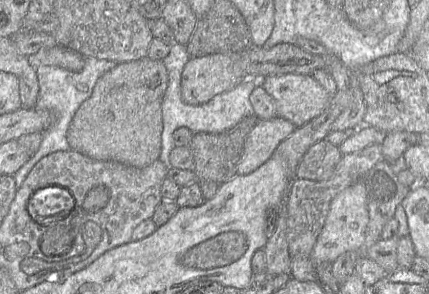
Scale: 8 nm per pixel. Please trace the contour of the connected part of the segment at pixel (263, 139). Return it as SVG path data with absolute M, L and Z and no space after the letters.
M281 117L259 119L246 138L237 174L249 174L266 163L277 146L295 129L292 122Z

